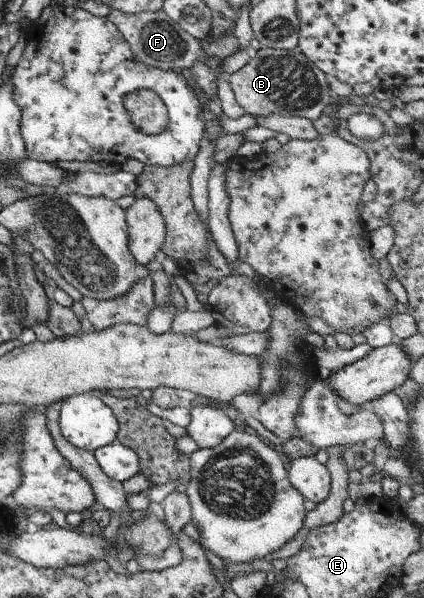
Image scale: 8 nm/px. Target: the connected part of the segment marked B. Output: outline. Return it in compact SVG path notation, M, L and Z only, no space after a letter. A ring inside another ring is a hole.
M296 47L292 50L259 48L251 53L246 65L227 77L235 101L245 114L253 117L297 114L313 121L333 103L329 80Z

